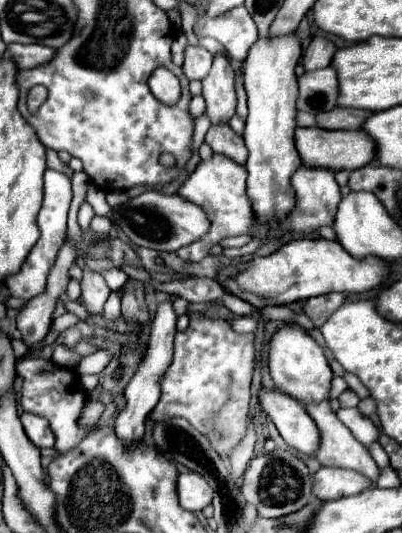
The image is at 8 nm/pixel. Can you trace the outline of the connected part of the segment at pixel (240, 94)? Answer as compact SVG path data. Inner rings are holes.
M236 70L235 76L235 88L237 93L237 115L239 117L247 117L247 95L244 89L242 74L239 70Z

